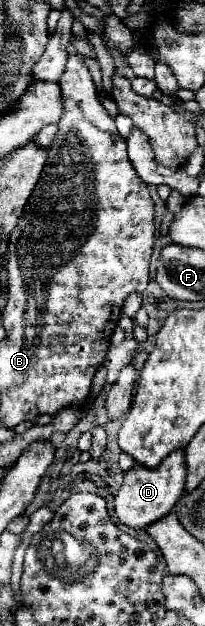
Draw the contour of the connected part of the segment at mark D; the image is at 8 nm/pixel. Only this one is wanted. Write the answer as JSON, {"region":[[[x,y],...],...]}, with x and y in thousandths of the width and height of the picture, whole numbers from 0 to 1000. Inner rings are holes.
{"region":[[[888,719],[820,725],[751,751],[654,741],[654,748],[605,757],[605,770],[556,792],[556,818],[576,831],[654,847],[683,847],[800,827],[820,818],[839,818],[849,805],[898,789],[898,767],[907,767],[907,738]]]}

